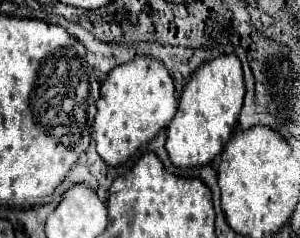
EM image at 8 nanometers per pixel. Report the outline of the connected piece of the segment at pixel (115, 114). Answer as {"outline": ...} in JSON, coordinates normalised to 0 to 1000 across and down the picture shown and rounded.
{"outline":[[[453,239],[447,256],[367,298],[360,332],[333,366],[327,475],[313,500],[320,626],[353,693],[420,685],[460,626],[513,584],[533,542],[553,542],[593,466],[593,416],[580,349],[527,256],[500,239]]]}

